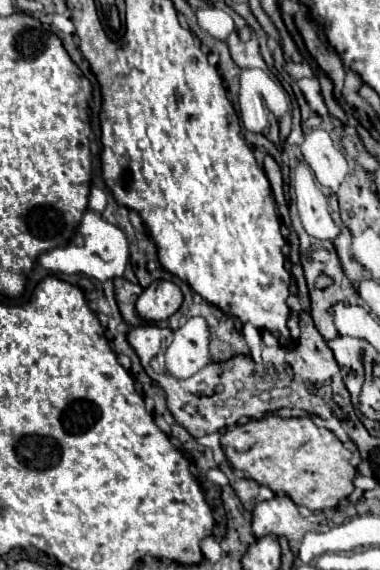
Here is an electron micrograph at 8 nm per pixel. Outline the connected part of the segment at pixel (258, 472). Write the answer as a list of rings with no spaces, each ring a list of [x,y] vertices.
[[[271,414],[263,420],[249,420],[243,426],[221,434],[221,448],[235,470],[243,470],[245,478],[269,486],[273,492],[285,492],[297,506],[323,510],[349,498],[357,468],[349,464],[351,450],[327,428],[315,426],[309,416],[281,418]]]

